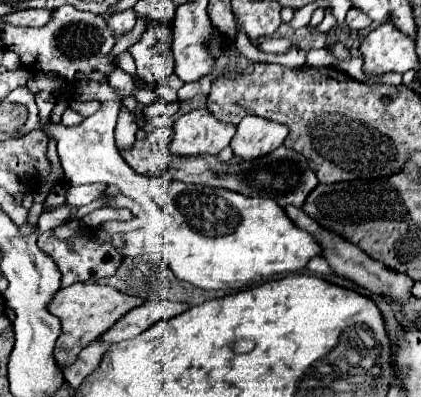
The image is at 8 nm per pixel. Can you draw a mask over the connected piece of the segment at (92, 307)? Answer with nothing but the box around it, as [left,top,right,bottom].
[48,283,144,367]

